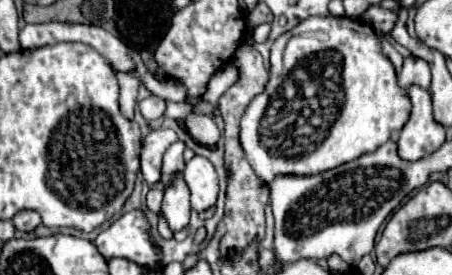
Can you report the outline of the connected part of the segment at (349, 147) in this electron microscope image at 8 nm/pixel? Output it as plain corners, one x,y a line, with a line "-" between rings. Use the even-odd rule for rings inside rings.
307,17
295,29
283,33
271,47
271,79
267,91
257,95
247,107
241,119
241,145
247,155
247,161
255,169
255,173
269,183
275,175
317,175
329,169
335,169
347,161
361,157
363,153
373,153
379,145
391,139
395,131
401,131
409,119
411,101
397,85
397,75
391,61
381,51
381,39
371,29
371,25
349,19
349,17
-
309,31
329,31
329,71
325,69
321,75
323,85
315,77
317,101
309,101
303,95
289,95
283,91
283,49
291,35
301,35

